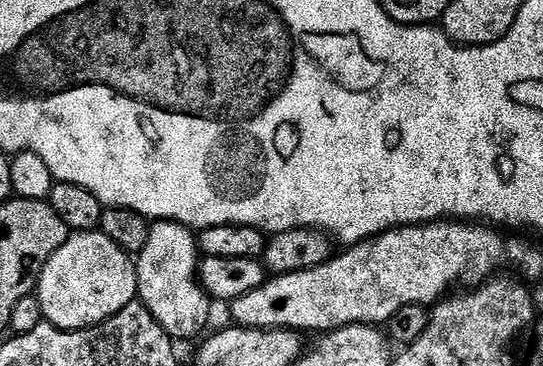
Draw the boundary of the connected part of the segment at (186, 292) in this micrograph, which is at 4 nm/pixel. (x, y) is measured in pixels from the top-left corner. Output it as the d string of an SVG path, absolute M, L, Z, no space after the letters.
M152 221L148 226L146 247L142 247L142 251L135 258L138 299L150 311L150 315L154 315L158 327L162 327L162 331L166 331L166 335L176 343L198 336L207 327L208 316L214 308L208 292L200 286L198 280L201 256L197 234L188 226L179 225L177 221Z

